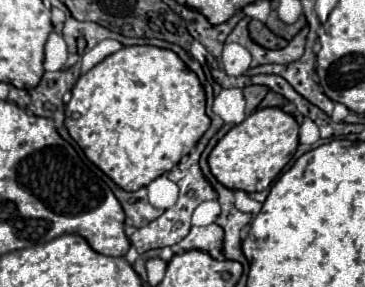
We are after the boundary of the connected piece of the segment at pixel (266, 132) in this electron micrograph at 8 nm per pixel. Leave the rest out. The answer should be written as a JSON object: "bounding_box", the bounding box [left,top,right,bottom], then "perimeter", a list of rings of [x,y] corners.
{"bounding_box":[209,107,299,193],"perimeter":[[[265,107],[251,113],[243,123],[235,125],[211,151],[209,167],[215,179],[227,189],[243,189],[247,193],[267,189],[291,161],[299,145],[299,125],[293,115],[279,107]]]}

